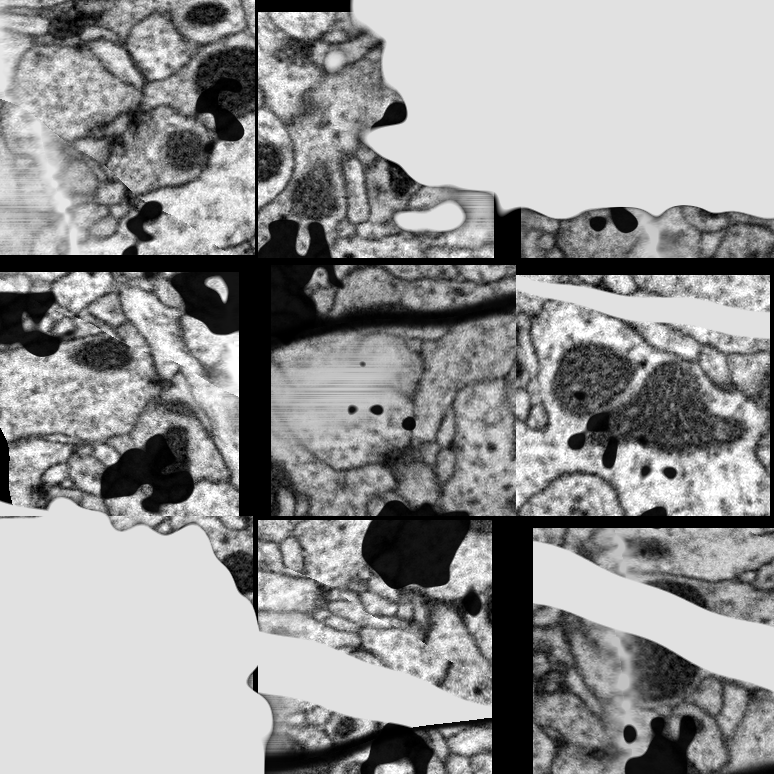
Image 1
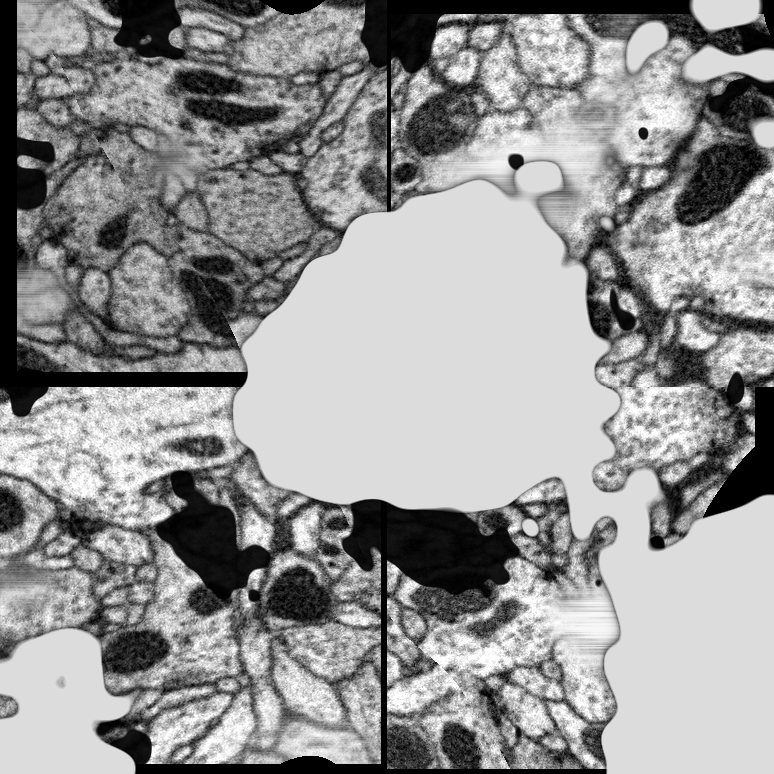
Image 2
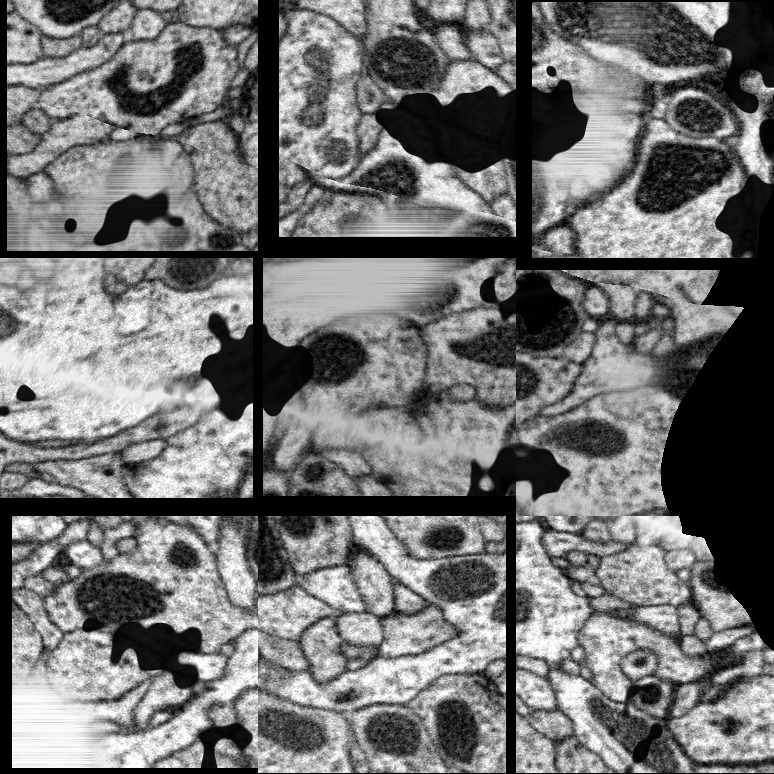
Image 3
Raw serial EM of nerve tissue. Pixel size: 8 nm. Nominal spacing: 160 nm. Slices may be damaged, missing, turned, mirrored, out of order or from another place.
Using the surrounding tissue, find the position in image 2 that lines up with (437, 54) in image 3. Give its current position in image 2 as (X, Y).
(461, 103)

